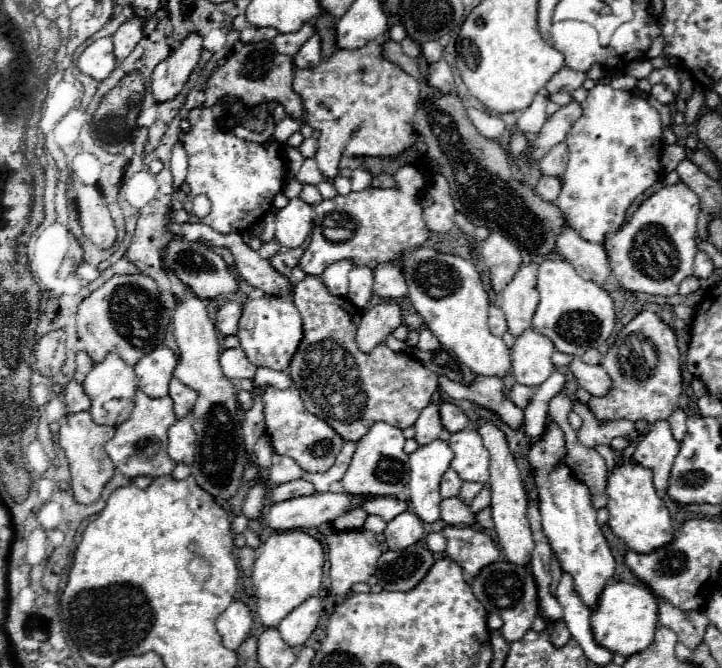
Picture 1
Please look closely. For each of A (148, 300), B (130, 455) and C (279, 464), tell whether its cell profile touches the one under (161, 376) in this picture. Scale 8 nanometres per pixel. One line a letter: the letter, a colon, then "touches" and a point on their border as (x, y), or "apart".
A: touches (147, 353)
B: touches (149, 396)
C: apart

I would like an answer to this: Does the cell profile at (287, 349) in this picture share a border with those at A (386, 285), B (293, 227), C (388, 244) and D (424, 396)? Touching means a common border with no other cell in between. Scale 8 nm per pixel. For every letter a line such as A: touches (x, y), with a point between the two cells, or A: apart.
A: apart
B: apart
C: apart
D: touches (301, 329)

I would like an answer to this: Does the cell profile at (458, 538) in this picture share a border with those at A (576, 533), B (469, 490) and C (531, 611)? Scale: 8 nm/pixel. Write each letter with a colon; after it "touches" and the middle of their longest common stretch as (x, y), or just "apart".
A: apart
B: apart
C: touches (487, 565)

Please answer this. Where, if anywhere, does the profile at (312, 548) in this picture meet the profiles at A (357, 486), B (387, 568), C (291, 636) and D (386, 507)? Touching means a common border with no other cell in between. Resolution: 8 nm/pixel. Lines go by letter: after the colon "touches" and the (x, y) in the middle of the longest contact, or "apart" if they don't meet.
A: apart
B: apart
C: touches (296, 607)
D: apart

